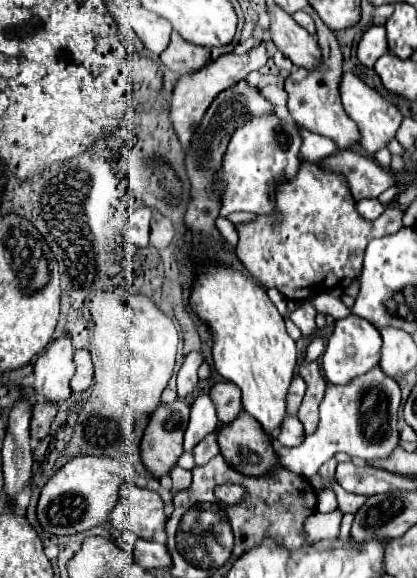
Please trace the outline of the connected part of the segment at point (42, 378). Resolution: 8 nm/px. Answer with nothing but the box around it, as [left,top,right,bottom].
[34,337,74,403]

